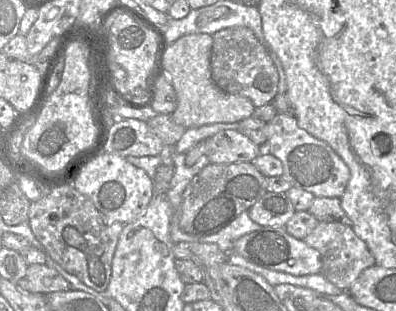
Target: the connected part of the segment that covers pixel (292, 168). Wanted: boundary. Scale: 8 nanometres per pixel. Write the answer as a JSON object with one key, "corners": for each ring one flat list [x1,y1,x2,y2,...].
{"corners":[[277,114,268,123,268,140,265,152,281,161,282,176,292,186,306,190,315,197,340,198,347,187,350,178,347,164,326,142,300,128,295,116]]}

